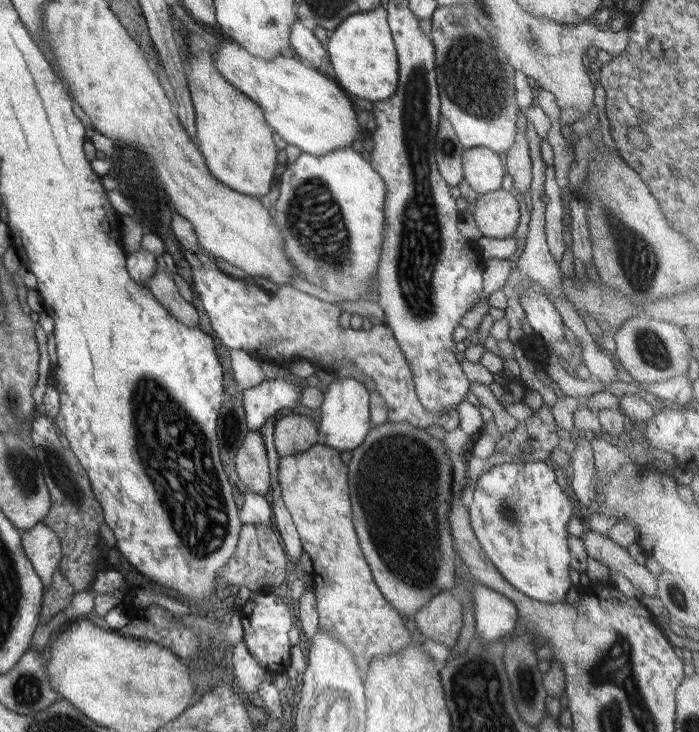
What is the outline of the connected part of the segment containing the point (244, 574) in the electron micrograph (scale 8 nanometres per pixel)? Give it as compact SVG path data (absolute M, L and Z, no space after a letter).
M258 523L258 525L244 525L240 532L240 540L234 554L228 559L222 570L218 571L219 579L226 584L235 586L247 586L251 591L258 591L260 594L268 594L272 588L278 588L291 568L280 544L280 538L270 525Z

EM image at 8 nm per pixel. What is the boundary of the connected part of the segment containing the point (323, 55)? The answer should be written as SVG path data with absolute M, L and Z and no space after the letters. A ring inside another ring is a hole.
M299 18L292 23L290 47L291 54L302 62L328 74L328 69L331 69L329 52L322 47L322 43L318 41L312 30L308 29Z

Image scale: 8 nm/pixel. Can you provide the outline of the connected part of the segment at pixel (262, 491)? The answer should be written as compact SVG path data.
M250 431L245 436L242 447L238 449L236 461L236 473L246 490L260 495L269 496L270 470L268 453L262 433Z

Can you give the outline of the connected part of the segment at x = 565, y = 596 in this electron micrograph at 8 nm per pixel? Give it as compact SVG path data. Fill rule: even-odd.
M544 461L533 463L504 463L491 466L476 482L473 502L468 508L470 524L479 540L482 550L500 574L522 592L523 595L542 603L563 603L568 601L571 589L570 548L568 522L572 518L572 499L558 485L555 470Z

